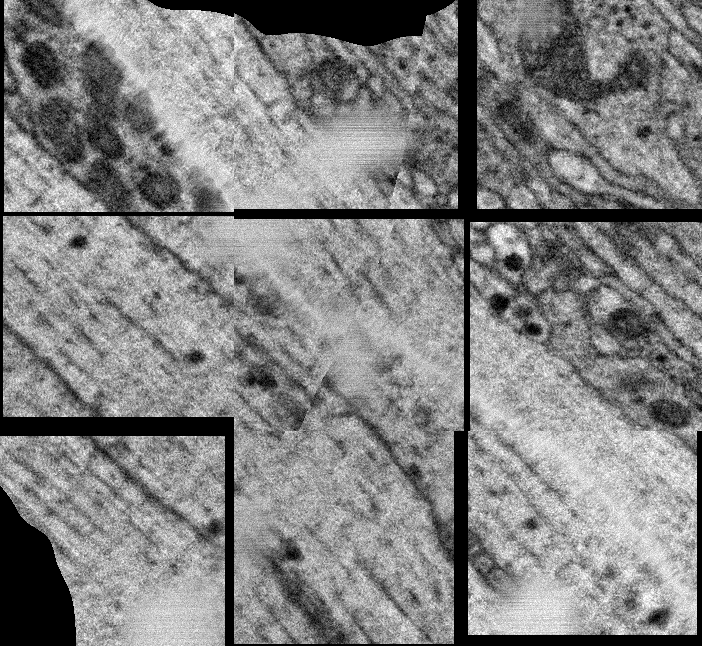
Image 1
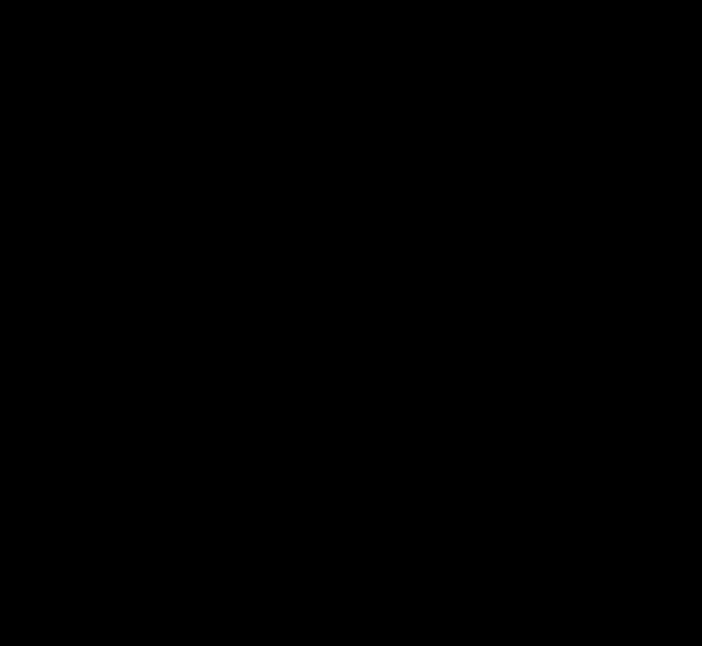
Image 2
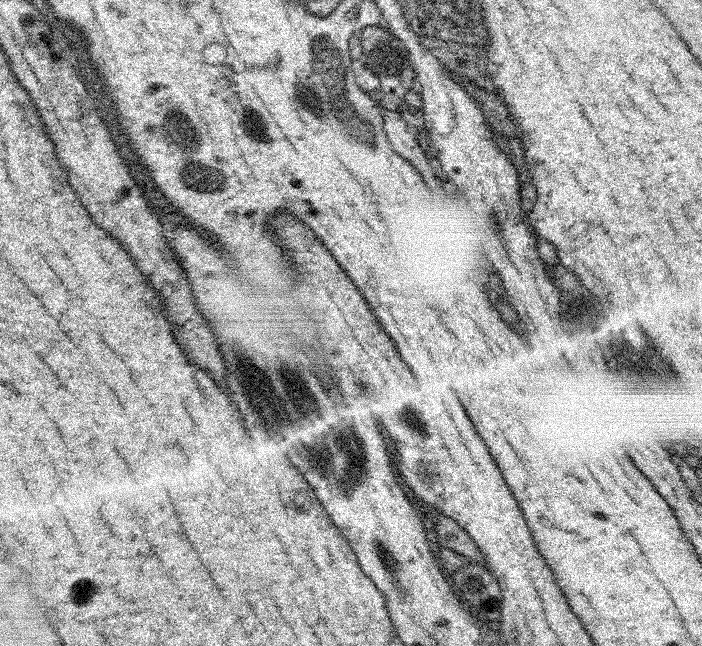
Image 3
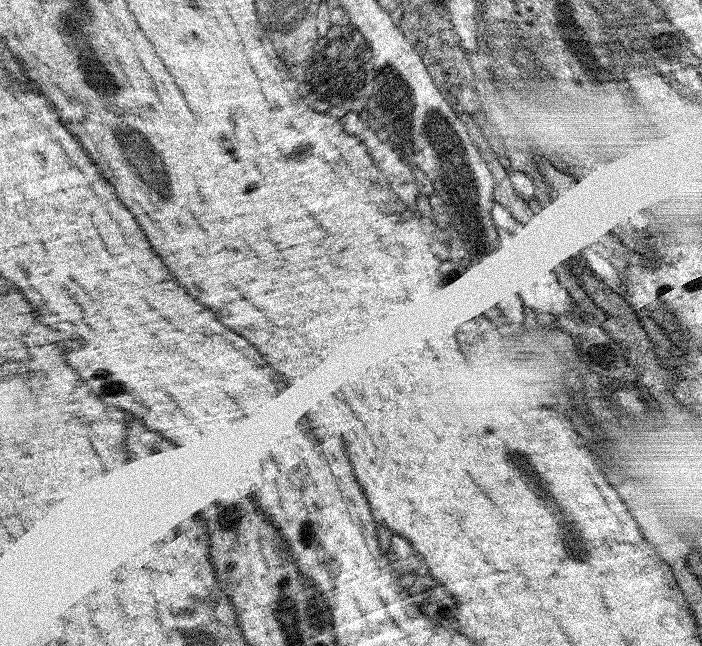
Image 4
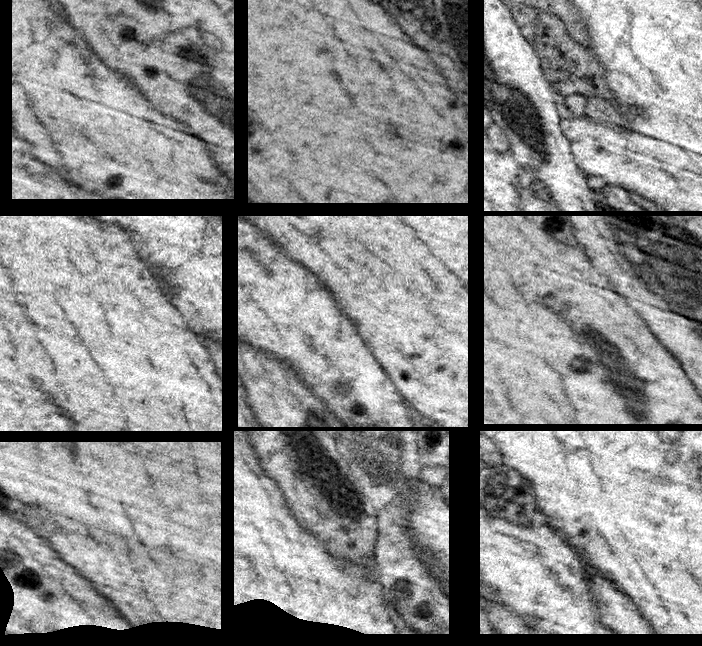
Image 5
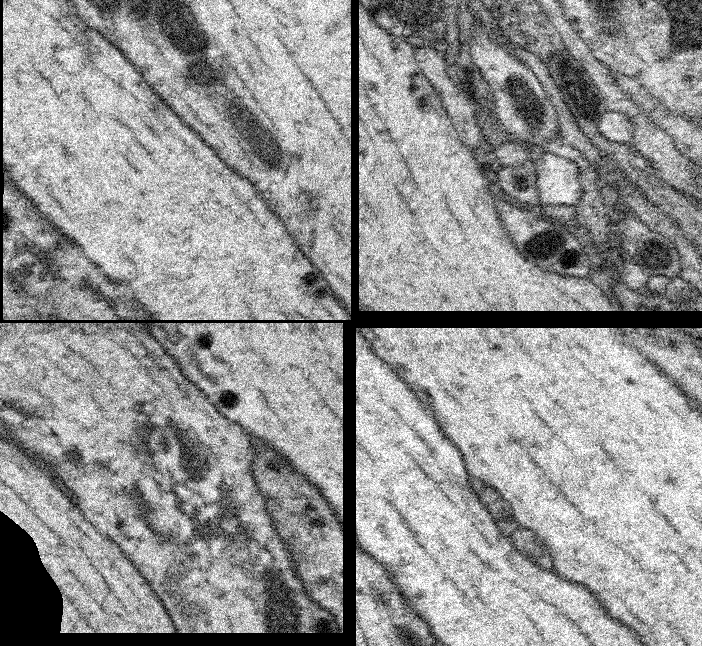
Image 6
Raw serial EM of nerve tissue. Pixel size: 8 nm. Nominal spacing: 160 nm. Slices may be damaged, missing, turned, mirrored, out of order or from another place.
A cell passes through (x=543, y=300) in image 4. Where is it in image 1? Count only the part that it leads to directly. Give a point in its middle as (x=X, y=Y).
(x=513, y=255)

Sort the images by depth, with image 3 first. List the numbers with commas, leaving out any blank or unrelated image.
3, 5, 4, 6, 1

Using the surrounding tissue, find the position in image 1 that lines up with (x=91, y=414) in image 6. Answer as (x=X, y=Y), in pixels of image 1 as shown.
(x=65, y=545)

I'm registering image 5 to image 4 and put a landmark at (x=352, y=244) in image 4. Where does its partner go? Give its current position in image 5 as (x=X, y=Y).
(x=426, y=146)

